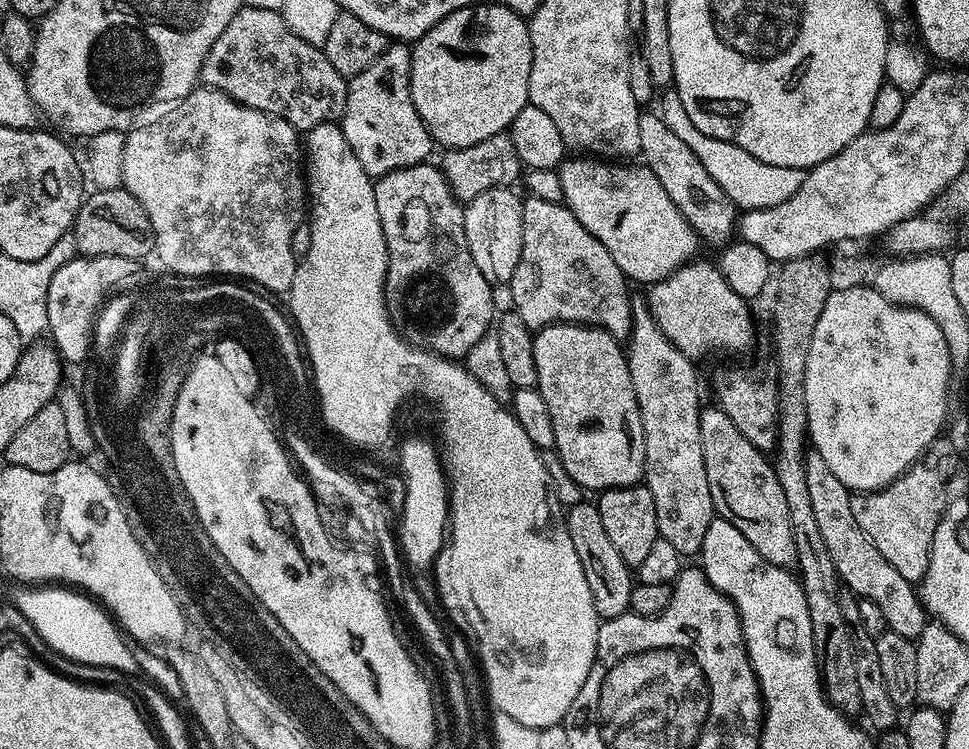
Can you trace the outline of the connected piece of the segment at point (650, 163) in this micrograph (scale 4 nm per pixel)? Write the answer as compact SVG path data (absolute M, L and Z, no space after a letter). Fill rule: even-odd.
M648 110L641 111L638 118L638 142L643 163L654 174L654 178L662 182L666 194L670 194L674 206L682 210L682 218L690 222L690 226L701 241L705 245L727 245L738 228L738 209L730 197L714 182L714 178L706 174L704 167L698 162L698 156L686 146L686 142L681 142L676 137L674 130L666 126L660 115Z

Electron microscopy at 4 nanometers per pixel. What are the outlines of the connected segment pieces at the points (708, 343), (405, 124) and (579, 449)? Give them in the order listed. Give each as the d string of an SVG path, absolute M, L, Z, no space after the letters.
M700 259L684 264L665 280L651 285L646 293L654 323L693 362L700 362L711 352L744 352L756 340L749 301L732 289L715 263L707 264Z
M392 42L384 49L362 74L351 77L348 80L348 93L346 94L346 106L344 114L338 123L340 129L346 134L346 142L350 142L350 150L354 150L354 158L362 162L362 170L373 178L379 178L388 172L399 168L409 168L415 164L423 164L434 149L432 136L426 130L418 110L414 110L414 102L410 98L410 62L412 61L412 49L407 43Z
M547 324L533 335L534 342L534 366L538 366L538 382L536 387L540 389L542 398L546 398L546 407L550 409L550 419L554 422L554 449L556 456L566 466L566 474L574 478L574 482L581 490L592 491L599 494L608 488L629 488L631 484L641 483L644 479L644 435L642 434L642 418L638 410L638 398L634 394L634 382L630 382L630 370L628 369L628 357L621 341L618 341L606 330L591 328L588 324Z

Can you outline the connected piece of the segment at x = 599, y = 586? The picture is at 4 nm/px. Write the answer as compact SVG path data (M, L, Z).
M581 502L571 505L567 509L564 525L568 528L570 542L574 542L578 562L582 562L582 570L586 570L586 582L590 582L594 610L600 615L601 621L613 620L615 616L625 615L629 611L628 603L634 587L634 572L626 562L622 562L618 550L610 543L595 503Z

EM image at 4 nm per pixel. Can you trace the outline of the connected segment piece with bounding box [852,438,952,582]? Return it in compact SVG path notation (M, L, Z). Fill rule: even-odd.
M947 438L932 443L922 459L907 468L894 482L877 492L853 495L854 522L878 546L878 554L902 574L902 578L919 582L928 569L928 555L934 542L934 530L938 530L944 517L946 501L950 493L944 489L944 480L952 476L952 444Z

